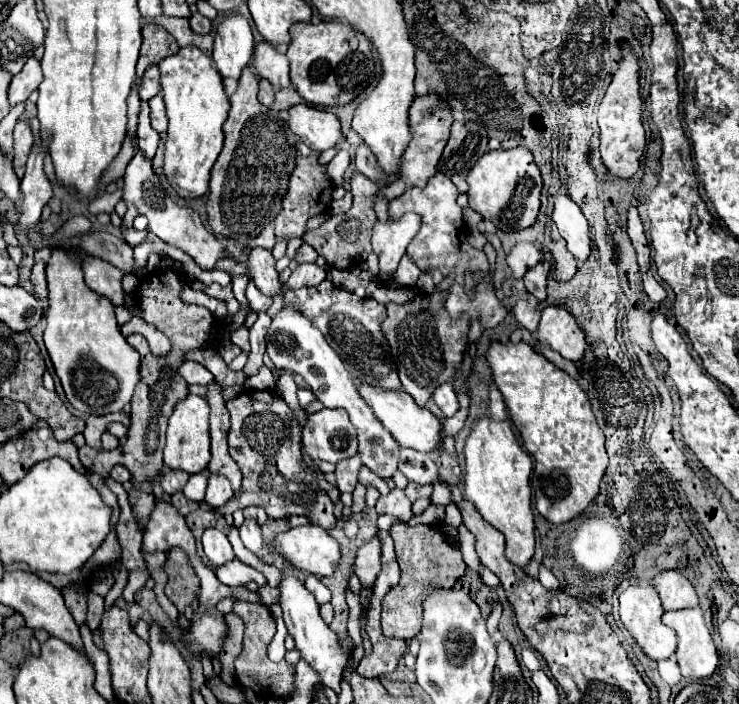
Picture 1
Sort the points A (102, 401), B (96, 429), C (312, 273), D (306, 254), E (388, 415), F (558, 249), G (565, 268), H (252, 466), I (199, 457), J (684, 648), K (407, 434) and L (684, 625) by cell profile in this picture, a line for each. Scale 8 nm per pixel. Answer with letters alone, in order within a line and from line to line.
A
B
C
D
E K
F G
H
I
J L

